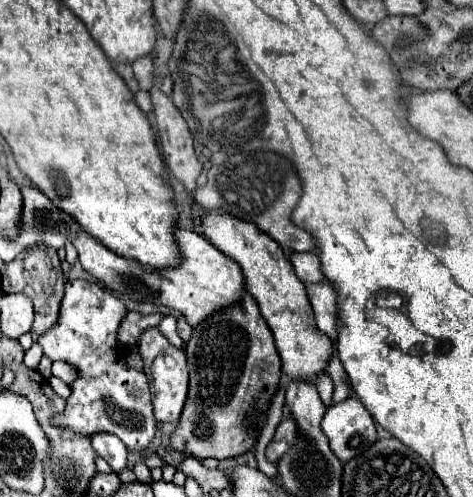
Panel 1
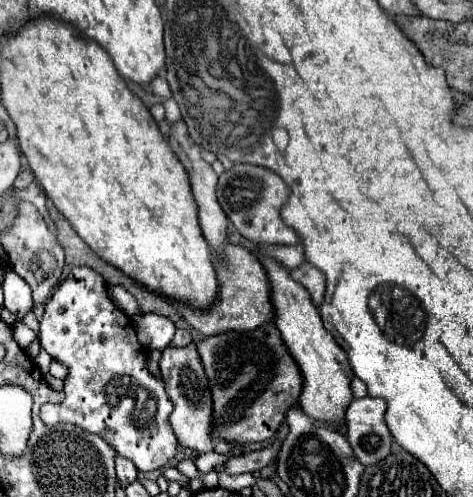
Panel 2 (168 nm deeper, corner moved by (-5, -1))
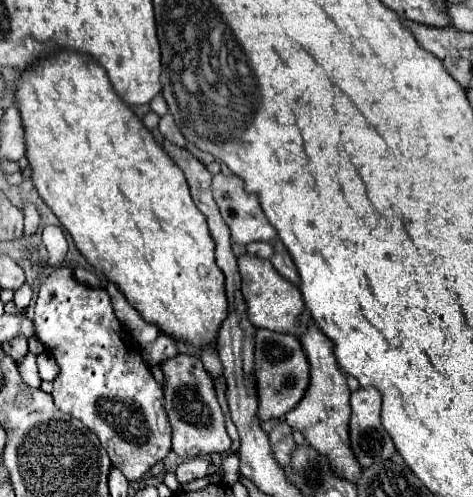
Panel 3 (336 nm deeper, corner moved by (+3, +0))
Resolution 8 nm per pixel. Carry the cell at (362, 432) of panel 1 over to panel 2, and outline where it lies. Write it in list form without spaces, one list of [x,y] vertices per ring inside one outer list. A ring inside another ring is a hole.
[[[354,398],[346,410],[346,438],[364,464],[376,464],[390,454],[392,434],[384,422],[386,402],[382,398]]]

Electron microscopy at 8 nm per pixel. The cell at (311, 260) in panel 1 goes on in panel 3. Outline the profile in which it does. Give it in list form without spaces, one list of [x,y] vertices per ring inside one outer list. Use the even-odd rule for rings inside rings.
[[[250,243],[246,247],[248,255],[256,255],[256,257],[262,257],[262,259],[272,259],[272,253],[274,253],[274,247],[270,243]]]

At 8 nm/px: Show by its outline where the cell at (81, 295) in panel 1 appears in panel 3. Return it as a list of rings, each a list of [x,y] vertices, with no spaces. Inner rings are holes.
[[[56,267],[40,285],[34,307],[34,327],[36,337],[44,343],[60,367],[52,391],[56,407],[62,413],[80,419],[90,431],[96,433],[102,447],[108,451],[112,465],[118,467],[128,481],[140,481],[146,471],[168,455],[172,431],[162,403],[162,385],[152,377],[138,347],[134,353],[134,339],[116,319],[110,295],[104,289],[92,289],[80,283],[74,277],[72,267]]]

